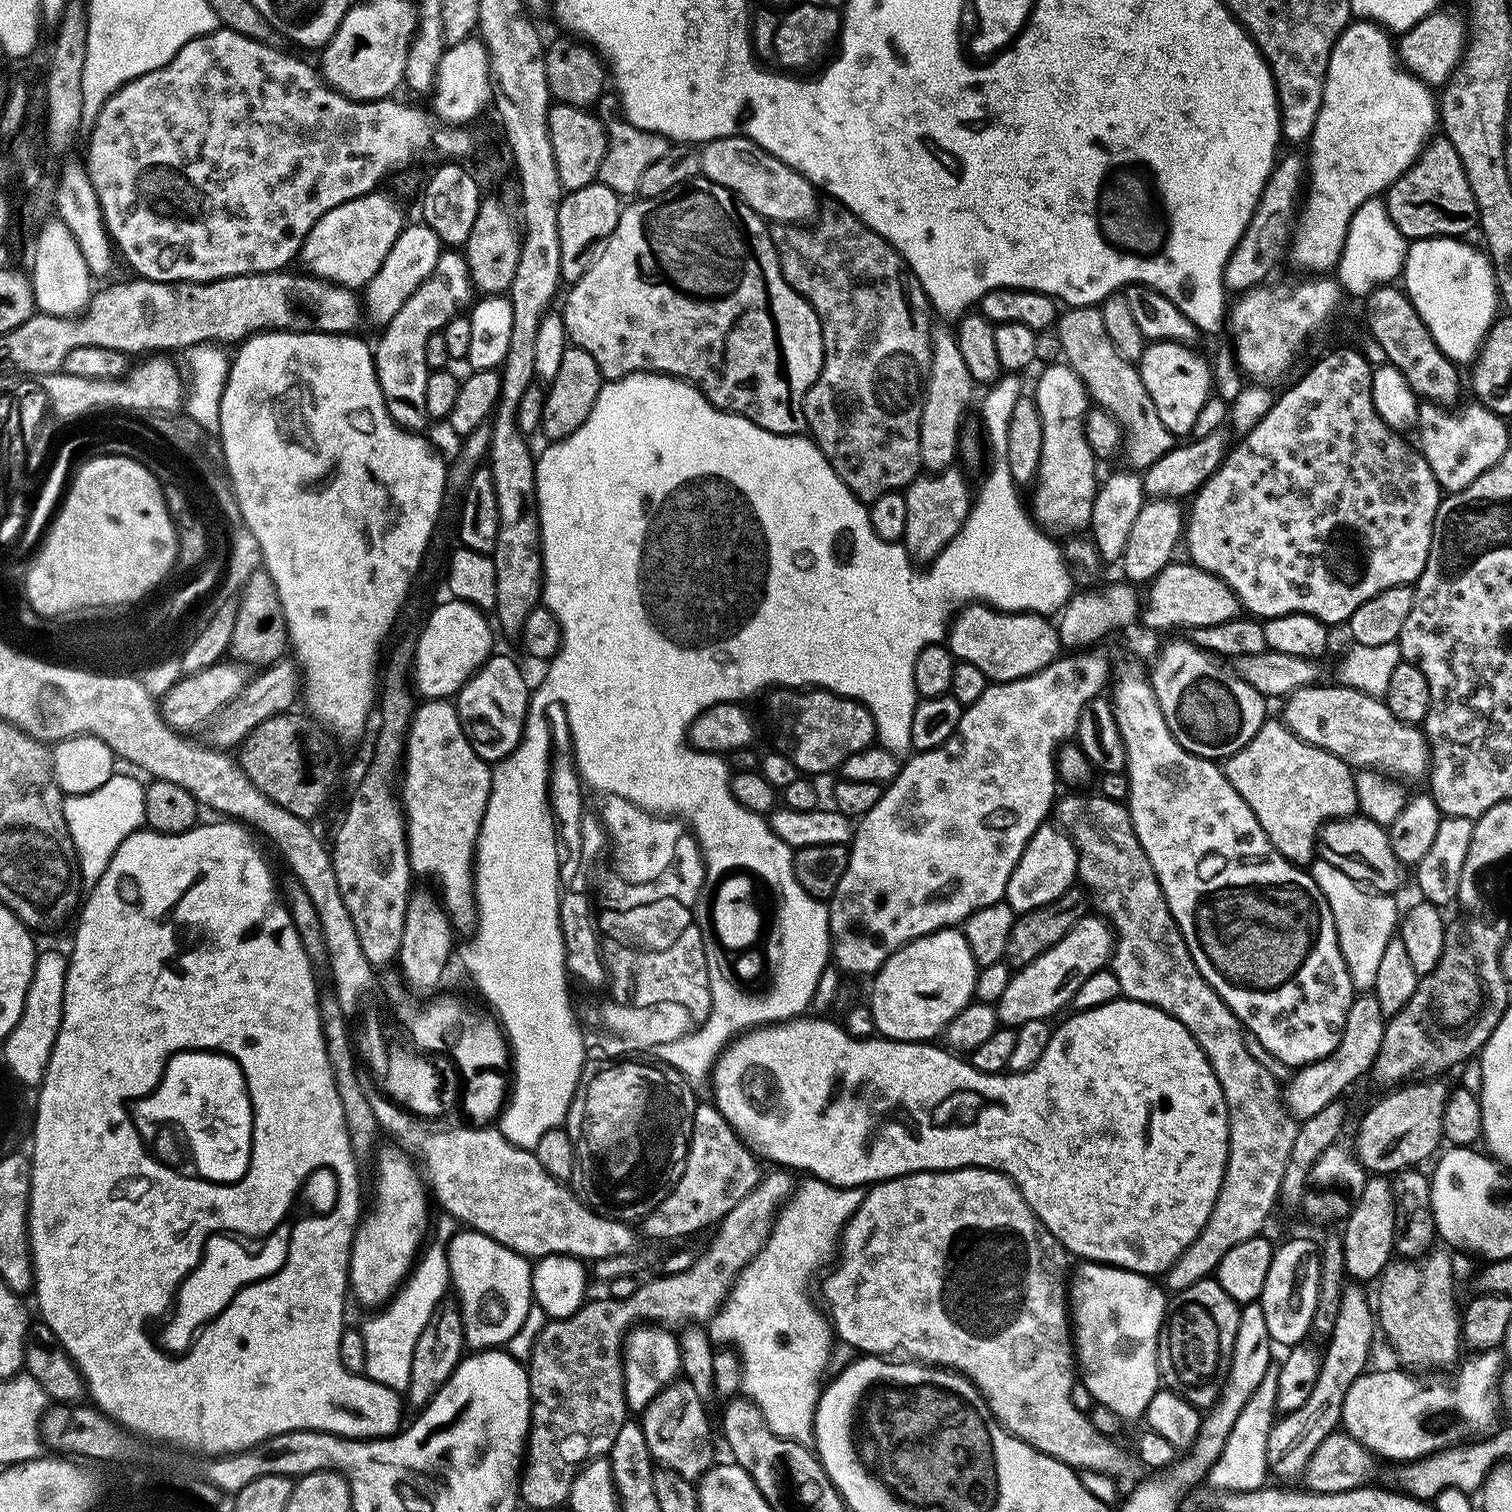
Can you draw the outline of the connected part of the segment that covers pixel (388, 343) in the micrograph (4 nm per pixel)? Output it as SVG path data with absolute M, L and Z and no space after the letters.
M444 250L432 276L426 278L406 302L402 302L402 310L394 314L392 321L383 325L381 332L384 333L374 344L376 377L386 410L399 428L420 434L430 424L426 410L426 378L430 371L426 362L426 342L430 342L432 335L441 331L453 316L467 309L473 300L472 275L468 273L468 261L463 251Z

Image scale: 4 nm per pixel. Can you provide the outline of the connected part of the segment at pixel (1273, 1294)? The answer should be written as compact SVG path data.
M1294 1238L1273 1251L1269 1273L1259 1303L1263 1306L1266 1326L1275 1345L1292 1348L1311 1331L1317 1309L1318 1282L1321 1280L1319 1245L1308 1238Z

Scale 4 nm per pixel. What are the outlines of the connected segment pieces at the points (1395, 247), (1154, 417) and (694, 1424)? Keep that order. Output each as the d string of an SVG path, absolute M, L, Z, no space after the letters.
M1381 199L1367 200L1354 212L1347 227L1343 252L1335 267L1336 279L1347 295L1362 298L1377 284L1391 283L1402 273L1408 241L1401 234Z
M1072 306L1064 311L1059 313L1054 325L1063 359L1082 378L1091 403L1107 410L1119 422L1124 432L1122 456L1128 459L1127 467L1132 470L1150 467L1174 447L1174 437L1169 428L1162 426L1162 418L1158 418L1158 410L1150 394L1146 394L1146 386L1142 386L1139 367L1126 362L1122 354L1114 350L1099 307Z
M677 1378L662 1389L642 1413L646 1446L653 1461L693 1482L699 1481L714 1463L712 1428L708 1425L708 1412L704 1408L707 1408L706 1402L698 1398L698 1390L694 1390L688 1380Z

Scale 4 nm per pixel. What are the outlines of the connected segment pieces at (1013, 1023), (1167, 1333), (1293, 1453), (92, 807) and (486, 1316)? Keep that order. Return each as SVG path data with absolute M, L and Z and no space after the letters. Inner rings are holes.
M1099 914L1083 916L1054 946L1050 946L1034 962L1017 968L1010 978L1010 986L994 1005L996 1019L1001 1025L1019 1028L1026 1022L1048 1020L1055 1012L1071 1005L1075 992L1091 975L1103 969L1112 959L1114 933L1112 925Z
M1215 1278L1199 1280L1194 1286L1175 1293L1167 1301L1164 1325L1160 1327L1158 1370L1161 1381L1195 1408L1211 1408L1228 1379L1239 1321L1240 1308Z
M1356 1282L1345 1283L1342 1290L1342 1306L1338 1310L1338 1322L1326 1341L1328 1350L1320 1363L1320 1373L1316 1379L1310 1398L1306 1398L1298 1410L1285 1412L1273 1423L1270 1438L1266 1442L1268 1471L1273 1477L1281 1476L1288 1482L1291 1476L1303 1477L1310 1458L1322 1446L1331 1432L1337 1431L1342 1424L1342 1408L1346 1402L1346 1390L1354 1386L1359 1376L1369 1367L1368 1355L1372 1352L1372 1339L1378 1336L1378 1320L1374 1315L1374 1304Z
M112 775L98 786L98 790L64 797L64 817L76 847L76 856L80 859L80 878L88 886L102 878L120 843L132 832L141 831L144 824L145 785L139 784L132 776L120 775Z
M460 1230L448 1243L449 1274L451 1291L456 1291L460 1317L464 1323L464 1342L469 1349L487 1350L507 1345L518 1334L526 1314L534 1307L531 1288L533 1265L529 1257L519 1256L514 1250L502 1246L494 1238L481 1232Z

